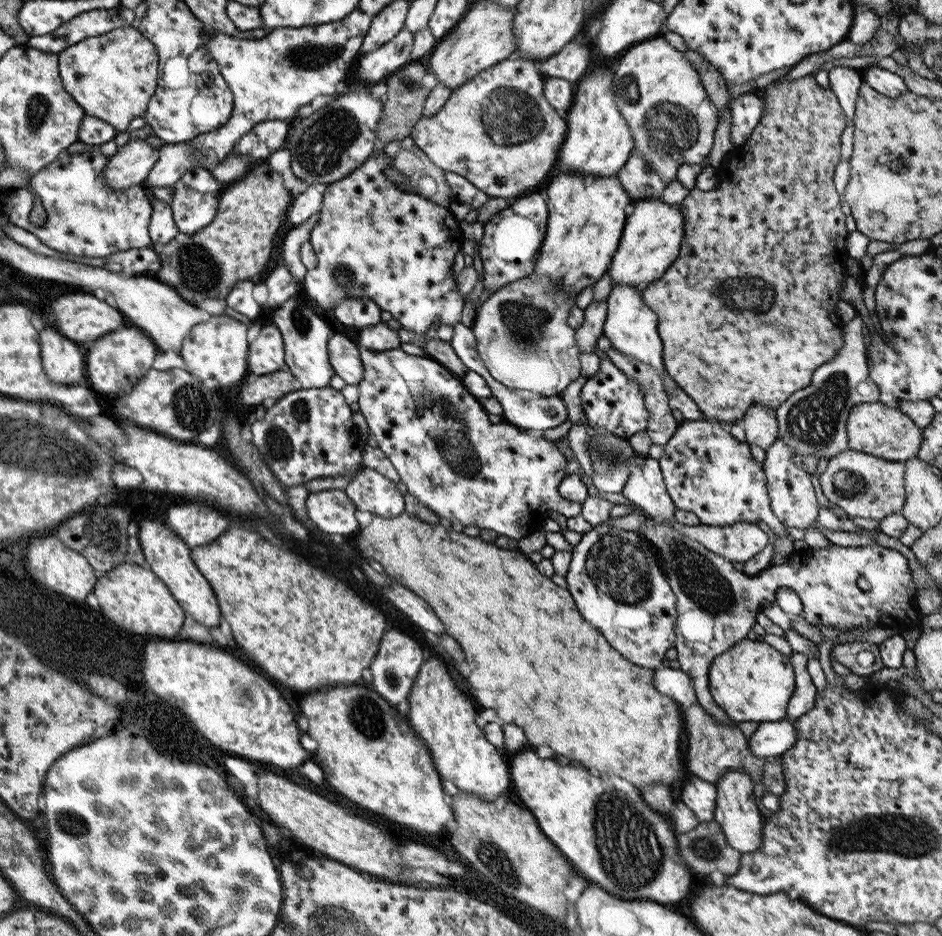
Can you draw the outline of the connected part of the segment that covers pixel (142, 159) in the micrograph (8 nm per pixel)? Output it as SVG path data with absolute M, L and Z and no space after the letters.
M129 140L109 157L104 182L116 190L143 185L159 159L159 149L144 140Z

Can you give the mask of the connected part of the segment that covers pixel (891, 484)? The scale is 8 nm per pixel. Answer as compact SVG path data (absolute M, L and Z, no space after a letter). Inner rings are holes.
M848 449L828 459L828 465L819 474L819 481L826 498L837 504L849 518L860 517L881 521L889 514L901 512L907 495L905 491L905 461L896 462Z

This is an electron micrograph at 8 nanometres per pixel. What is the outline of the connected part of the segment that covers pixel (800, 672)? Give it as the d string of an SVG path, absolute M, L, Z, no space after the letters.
M793 653L790 660L795 672L795 687L788 701L786 714L783 717L786 720L796 721L803 714L812 710L818 691L814 687L812 679L810 679L810 674L806 670L809 656L802 653Z

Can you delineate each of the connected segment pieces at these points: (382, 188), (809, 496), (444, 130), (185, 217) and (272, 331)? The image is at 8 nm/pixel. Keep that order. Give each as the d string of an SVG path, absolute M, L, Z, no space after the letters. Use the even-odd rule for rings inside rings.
M385 153L380 155L370 155L369 159L364 162L364 165L352 172L346 178L335 183L327 184L326 189L322 189L322 206L320 207L320 218L311 230L309 242L312 242L312 249L316 253L317 265L316 268L308 271L303 280L304 290L308 302L314 302L322 307L325 311L333 310L333 308L345 298L364 298L372 299L382 311L391 312L393 318L400 322L401 326L409 331L414 331L417 334L418 346L424 346L425 332L432 326L440 324L449 324L455 326L460 322L463 313L463 304L465 303L463 296L458 292L457 279L452 273L454 266L454 257L462 250L463 233L460 227L460 221L451 214L449 207L443 207L420 194L410 194L400 189L396 183L389 180L387 172L393 171L392 164L394 159Z
M777 438L773 445L765 450L765 453L763 468L765 469L769 501L773 513L783 525L806 531L812 523L816 522L821 506L813 487L811 474L794 463L795 452L793 448L785 445L780 438Z
M508 57L452 90L440 112L430 118L422 117L414 124L412 140L436 167L468 179L484 194L490 197L519 198L522 192L536 188L546 176L554 174L560 146L567 134L566 120L546 101L544 83L545 77L534 62L522 57Z
M179 180L173 184L172 198L169 204L173 217L182 234L192 235L208 226L217 213L218 196L212 193L200 193L185 186Z
M265 324L258 337L250 342L247 361L248 374L260 376L285 370L287 364L285 363L284 341L281 332L274 324Z

